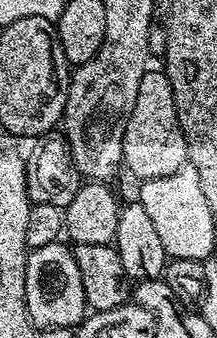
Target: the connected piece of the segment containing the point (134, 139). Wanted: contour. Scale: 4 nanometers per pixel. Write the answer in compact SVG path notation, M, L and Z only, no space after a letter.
M149 71L141 79L141 87L137 87L137 103L133 103L133 111L127 116L122 168L128 169L136 177L136 182L142 183L161 179L161 175L173 175L173 171L185 164L188 164L187 144L173 103L173 87L166 72Z

